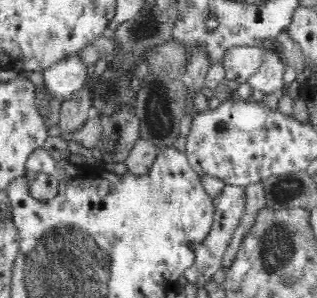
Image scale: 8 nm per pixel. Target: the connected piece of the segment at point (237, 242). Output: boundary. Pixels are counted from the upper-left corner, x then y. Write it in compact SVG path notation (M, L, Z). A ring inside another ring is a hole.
M264 183L247 185L246 187L243 187L243 192L245 197L244 215L242 215L239 226L232 235L230 245L228 245L226 251L223 253L221 266L222 269L225 270L234 263L234 259L236 259L236 253L238 253L240 249L241 242L244 237L247 237L251 229L254 227L259 211L266 206Z

